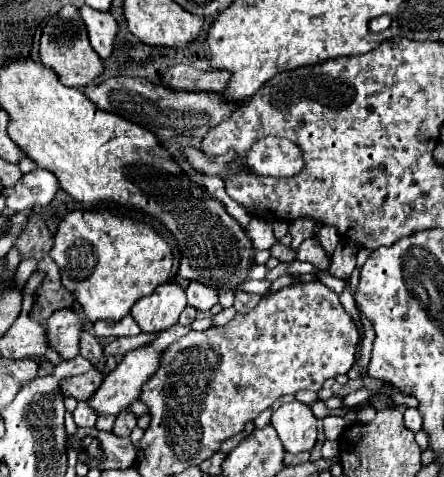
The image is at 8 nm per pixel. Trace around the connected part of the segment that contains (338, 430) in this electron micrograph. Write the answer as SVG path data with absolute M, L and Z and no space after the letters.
M326 416L322 420L322 424L324 424L324 436L326 436L326 440L338 440L340 434L342 434L342 430L346 428L346 420L340 418L340 416Z

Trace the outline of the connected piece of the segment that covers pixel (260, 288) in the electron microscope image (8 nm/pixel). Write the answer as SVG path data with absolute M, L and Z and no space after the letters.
M246 280L240 286L236 286L236 290L252 292L252 294L266 294L268 288L270 288L270 282L268 280Z

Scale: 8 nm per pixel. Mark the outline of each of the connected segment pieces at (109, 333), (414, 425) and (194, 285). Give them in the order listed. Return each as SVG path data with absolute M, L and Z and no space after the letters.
M126 314L120 322L114 322L114 324L108 324L108 326L106 326L104 320L96 322L94 332L100 338L120 338L120 336L136 336L136 334L140 334L140 328L134 322L134 318L130 314Z
M406 408L404 410L404 424L412 430L412 432L418 432L422 428L422 418L420 418L420 412L416 408Z
M190 282L186 294L188 294L188 304L200 312L208 312L214 304L218 304L218 292L212 290L210 286L200 286L198 282Z

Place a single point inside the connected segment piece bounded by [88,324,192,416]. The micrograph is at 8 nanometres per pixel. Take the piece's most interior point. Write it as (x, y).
(120, 388)

